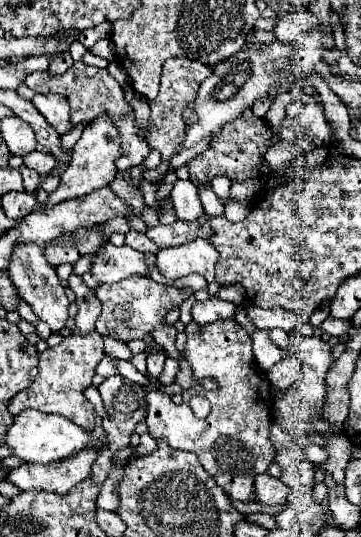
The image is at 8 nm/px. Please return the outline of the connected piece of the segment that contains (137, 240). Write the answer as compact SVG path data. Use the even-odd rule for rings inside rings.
M130 230L126 234L126 244L138 252L146 252L146 254L156 254L158 252L158 246L144 234L138 234L136 230Z

